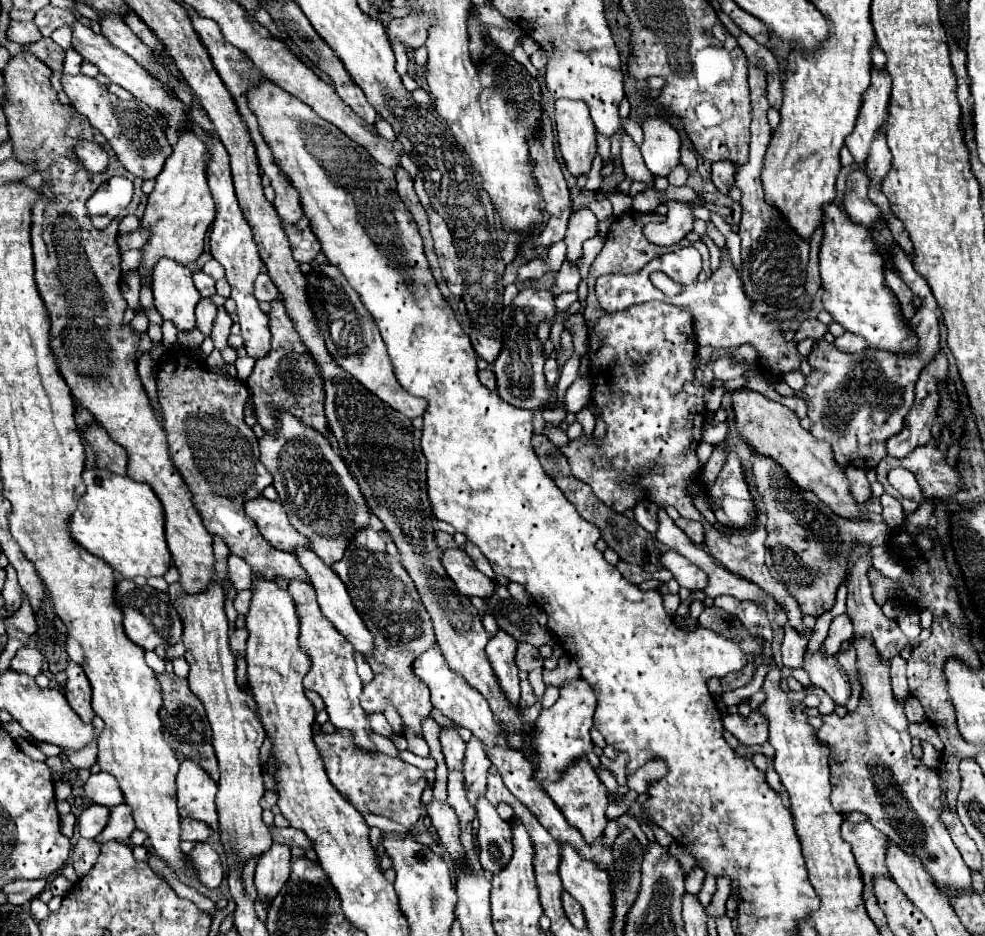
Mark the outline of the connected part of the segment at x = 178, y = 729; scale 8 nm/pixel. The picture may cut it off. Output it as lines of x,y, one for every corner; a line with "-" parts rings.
162,673
158,675
158,679
162,685
162,697
164,697
164,705
160,709
160,719
162,719
162,725
166,727
164,739
174,749
178,761
192,759
200,767
204,767
204,771
208,771
214,781
218,781
218,761
212,749
212,729
208,729
208,719
206,719
204,707
200,705
200,699
194,697
194,693
188,687
188,681
178,677
176,673

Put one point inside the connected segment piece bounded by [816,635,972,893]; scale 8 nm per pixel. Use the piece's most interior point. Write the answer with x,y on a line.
872,770

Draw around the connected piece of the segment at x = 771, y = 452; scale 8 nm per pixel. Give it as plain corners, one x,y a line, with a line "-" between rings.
752,389
736,391
732,399
736,411
736,429
756,453
778,461
798,487
816,493
836,515
856,521
856,513
860,511
860,507
852,499
848,479
834,461
832,449
826,441
816,441
806,429
802,429
800,419
788,407
770,401

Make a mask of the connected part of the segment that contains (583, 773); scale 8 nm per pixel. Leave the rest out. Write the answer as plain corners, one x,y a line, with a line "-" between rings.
580,757
580,761
576,761
576,765
572,765
572,769
568,769
568,773
564,773
564,777
560,777
560,781
554,781
554,783
548,781
548,785
542,785
542,787
550,795
550,799
558,805
558,809
564,813
566,821
570,825
574,825
588,843
594,843
596,839
602,837
604,827
608,823
604,813
606,813
610,799
608,799
608,791
604,789
602,781
598,779
596,771
586,761
588,761
586,757

